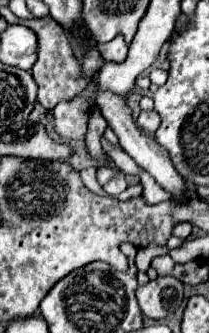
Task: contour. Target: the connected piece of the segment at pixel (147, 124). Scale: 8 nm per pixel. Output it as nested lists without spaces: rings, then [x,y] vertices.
[[[153,109],[151,111],[141,111],[139,119],[137,119],[137,125],[147,133],[155,133],[157,127],[159,127],[159,115]]]

